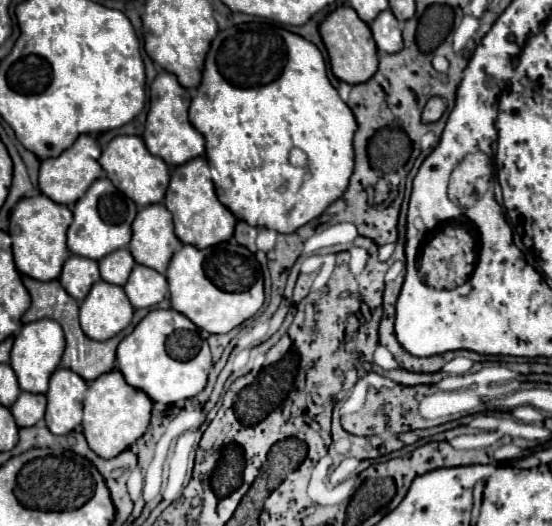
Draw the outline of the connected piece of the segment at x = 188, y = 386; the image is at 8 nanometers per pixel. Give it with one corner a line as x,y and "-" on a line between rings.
153,309
119,343
117,363
131,387
145,391
157,403
175,403
203,391
211,371
211,351
189,317
173,309

